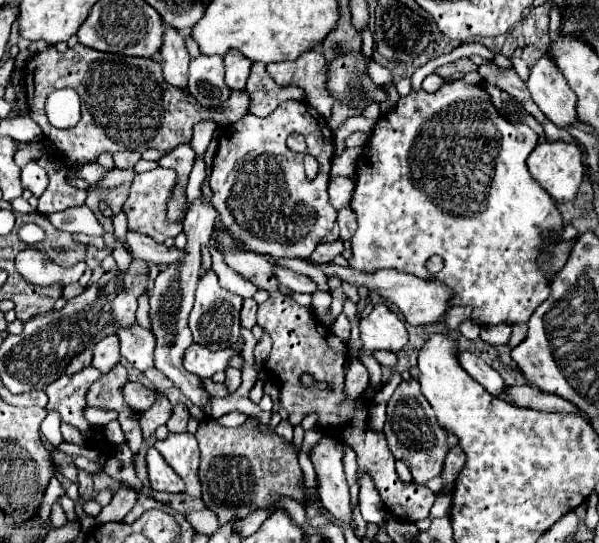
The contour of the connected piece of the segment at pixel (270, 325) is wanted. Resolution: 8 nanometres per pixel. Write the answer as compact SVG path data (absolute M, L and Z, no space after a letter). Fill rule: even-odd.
M225 233L219 235L219 241L223 245L225 263L229 267L233 267L235 271L239 271L247 281L255 283L259 289L269 293L269 299L265 303L261 303L257 309L257 325L261 325L273 339L273 349L271 349L269 359L265 361L265 371L269 373L269 377L273 377L279 383L279 401L281 401L281 407L289 413L289 423L293 427L297 427L297 425L301 425L305 415L317 413L317 429L323 429L323 417L345 417L343 425L331 427L327 431L333 437L337 437L341 443L353 445L353 451L357 455L357 465L359 465L357 477L367 473L373 479L385 507L389 509L389 513L393 517L397 517L401 521L417 521L417 519L429 517L429 509L435 501L433 491L429 487L419 487L415 483L403 485L399 481L395 469L395 457L391 455L391 451L387 447L385 435L377 433L369 425L365 397L363 395L351 397L343 391L343 387L345 387L343 365L347 359L347 345L343 341L339 341L339 337L333 335L331 329L325 329L313 317L313 313L309 313L307 307L297 305L291 297L285 297L279 291L273 263L269 263L263 255L237 249L235 243L231 241L231 237ZM303 373L309 373L315 381L327 381L333 387L333 391L321 391L315 385L303 385L301 383Z

